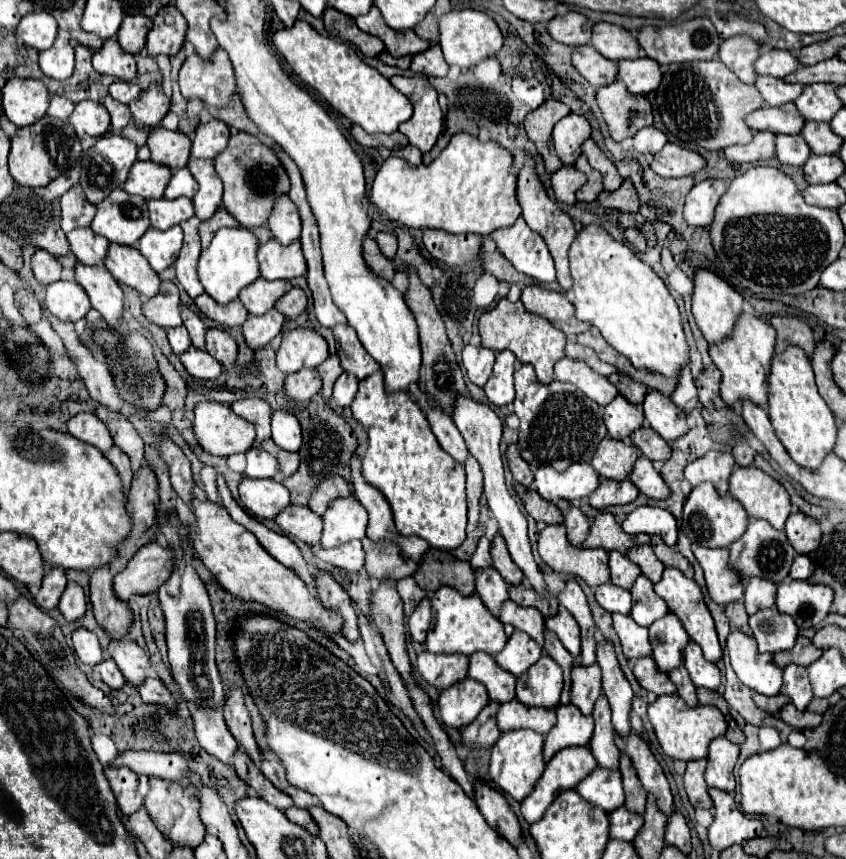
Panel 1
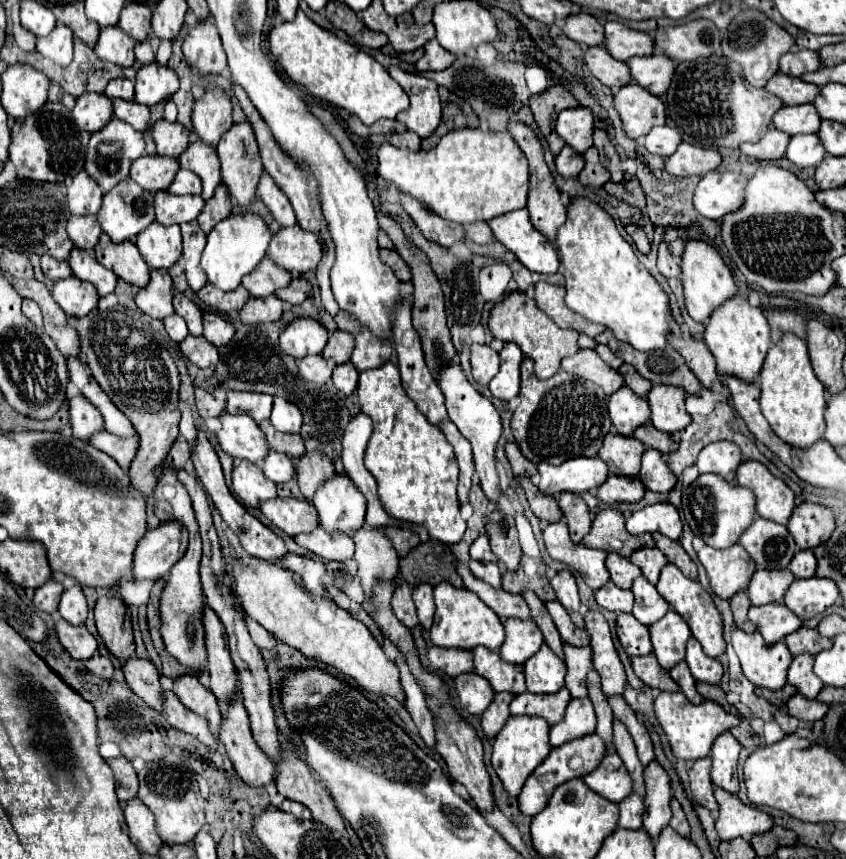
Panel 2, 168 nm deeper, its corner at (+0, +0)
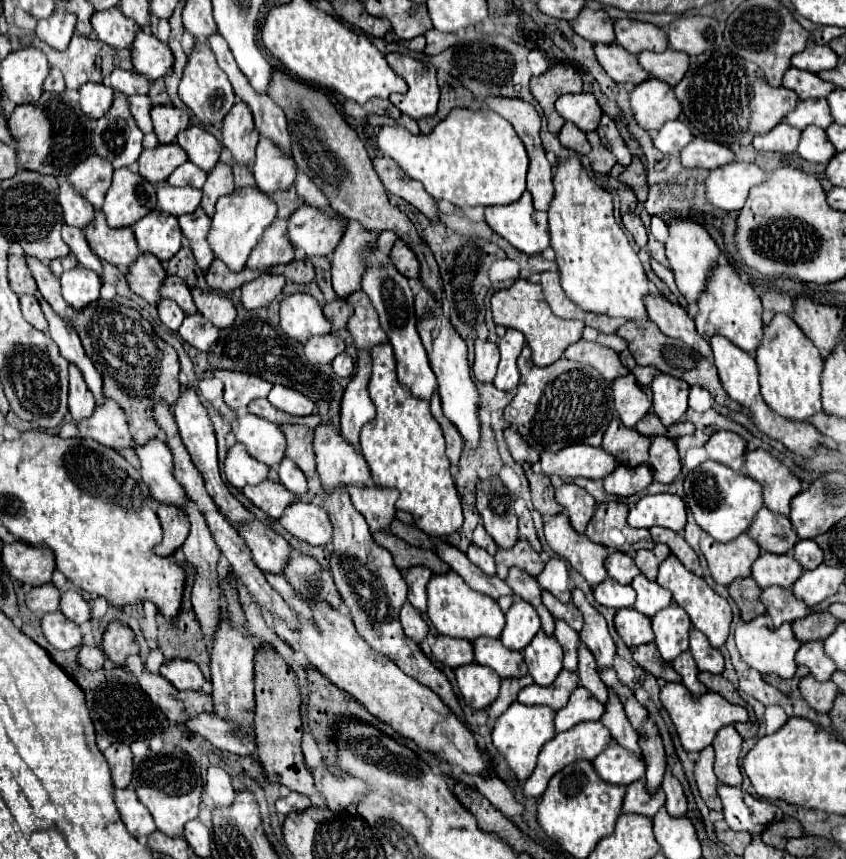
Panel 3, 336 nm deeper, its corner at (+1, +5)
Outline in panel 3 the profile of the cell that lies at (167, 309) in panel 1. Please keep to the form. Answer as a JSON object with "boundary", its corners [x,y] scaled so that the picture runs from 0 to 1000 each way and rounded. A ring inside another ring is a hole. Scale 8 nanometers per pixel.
{"boundary":[[[167,295],[157,306],[155,313],[150,315],[150,329],[152,334],[169,346],[176,353],[186,353],[188,346],[188,334],[193,329],[193,325],[197,322],[195,313],[190,311],[188,302],[178,295]]]}

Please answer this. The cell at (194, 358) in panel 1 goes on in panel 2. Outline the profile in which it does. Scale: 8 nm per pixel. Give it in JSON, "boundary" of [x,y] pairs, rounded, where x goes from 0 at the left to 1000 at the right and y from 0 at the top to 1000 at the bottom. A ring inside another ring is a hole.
{"boundary":[[[225,391],[213,400],[213,410],[234,428],[248,428],[258,421],[258,407],[241,391]]]}

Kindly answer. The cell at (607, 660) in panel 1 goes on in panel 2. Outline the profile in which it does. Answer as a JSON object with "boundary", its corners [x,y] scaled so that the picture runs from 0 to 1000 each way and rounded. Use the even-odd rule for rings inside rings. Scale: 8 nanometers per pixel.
{"boundary":[[[695,710],[693,717],[693,733],[697,738],[697,752],[702,757],[702,780],[712,789],[712,806],[723,813],[723,810],[735,810],[740,801],[740,785],[738,775],[730,766],[730,759],[723,747],[723,738],[719,731],[719,724],[709,712]]]}

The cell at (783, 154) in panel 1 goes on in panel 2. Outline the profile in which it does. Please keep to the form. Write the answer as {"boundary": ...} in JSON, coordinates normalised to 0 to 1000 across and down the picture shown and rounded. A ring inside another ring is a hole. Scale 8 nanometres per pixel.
{"boundary":[[[941,156],[929,172],[929,184],[946,196],[967,193],[974,184],[974,170],[969,170],[965,156]]]}

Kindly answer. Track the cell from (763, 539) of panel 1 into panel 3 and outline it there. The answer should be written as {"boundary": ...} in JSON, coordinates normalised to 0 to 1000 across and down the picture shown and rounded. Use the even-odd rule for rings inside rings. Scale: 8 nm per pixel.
{"boundary":[[[907,590],[897,593],[883,623],[892,627],[902,641],[909,644],[933,644],[944,630],[933,602],[914,597]]]}

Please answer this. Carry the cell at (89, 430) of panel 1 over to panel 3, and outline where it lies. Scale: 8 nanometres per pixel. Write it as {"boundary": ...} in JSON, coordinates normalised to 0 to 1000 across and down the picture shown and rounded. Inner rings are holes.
{"boundary":[[[84,423],[82,425],[82,481],[89,490],[105,485],[112,476],[112,464],[103,453],[103,446],[96,432]]]}

